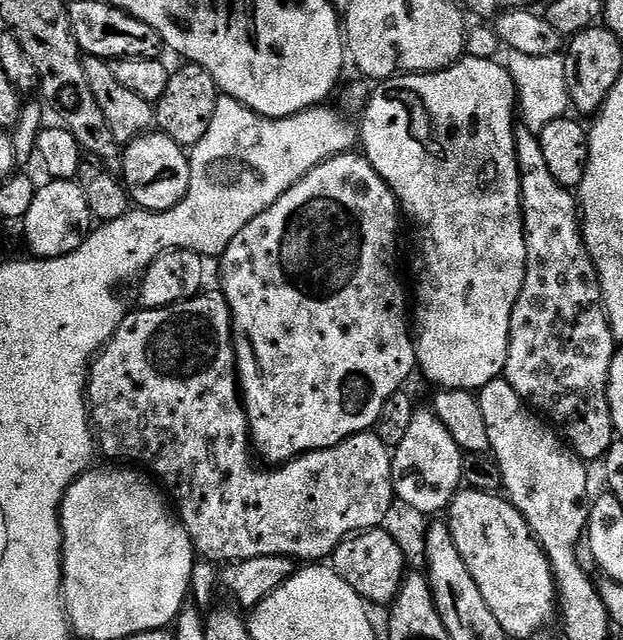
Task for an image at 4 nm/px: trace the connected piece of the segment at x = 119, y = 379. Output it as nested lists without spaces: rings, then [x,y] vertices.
[[[203,293],[183,303],[168,305],[160,309],[138,309],[127,314],[116,329],[110,342],[94,356],[88,376],[88,409],[92,414],[92,426],[96,432],[96,443],[110,461],[137,461],[143,468],[156,476],[157,482],[168,492],[176,514],[190,533],[195,552],[214,563],[229,565],[252,557],[288,557],[295,561],[326,561],[345,539],[363,531],[381,528],[386,522],[389,510],[396,502],[393,485],[393,458],[391,448],[380,441],[373,430],[362,431],[358,435],[340,441],[340,445],[308,451],[281,465],[257,467],[255,452],[250,438],[250,421],[246,416],[246,405],[242,401],[242,392],[238,381],[238,363],[234,360],[234,332],[230,326],[230,307],[225,295]]]

